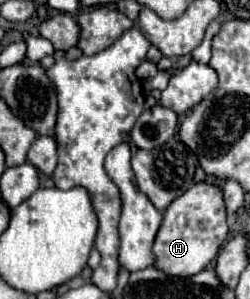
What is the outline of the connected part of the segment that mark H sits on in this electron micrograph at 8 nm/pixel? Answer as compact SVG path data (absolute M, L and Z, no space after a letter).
M196 182L190 190L186 190L182 196L178 196L164 212L162 226L154 238L154 266L170 276L192 276L206 268L206 264L212 262L212 258L218 254L220 244L228 236L228 224L226 224L226 210L224 210L224 198L222 190L206 184Z

